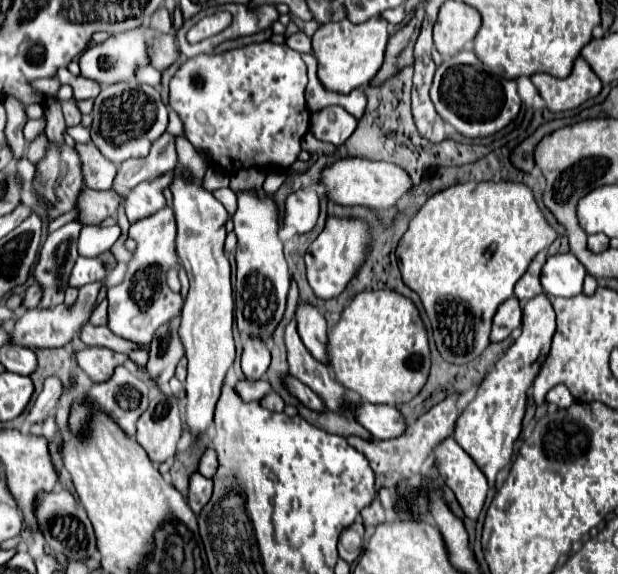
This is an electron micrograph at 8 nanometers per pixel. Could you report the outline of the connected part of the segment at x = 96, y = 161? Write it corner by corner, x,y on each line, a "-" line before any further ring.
76,143
76,153
80,155
82,161
82,171
84,171
84,183
90,189
110,189
112,181
116,177
118,165
108,161
104,155
100,155
98,147
94,143

